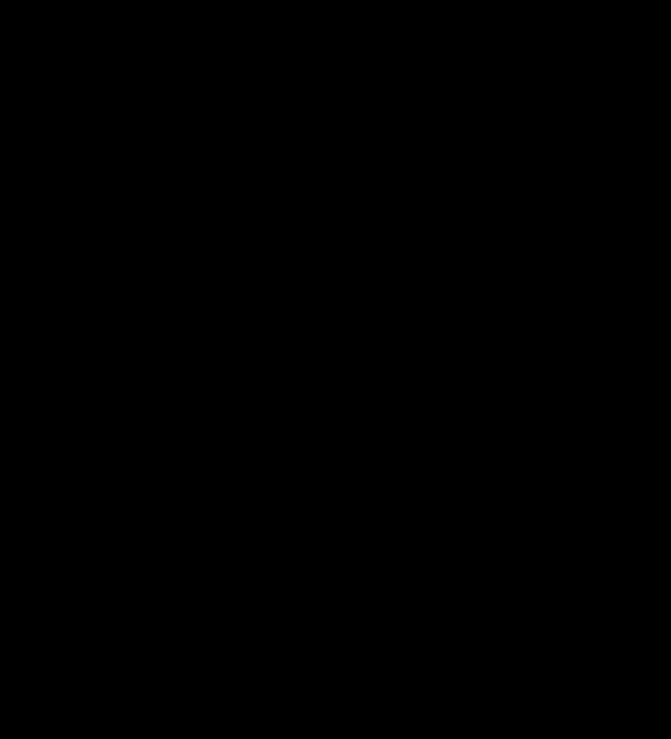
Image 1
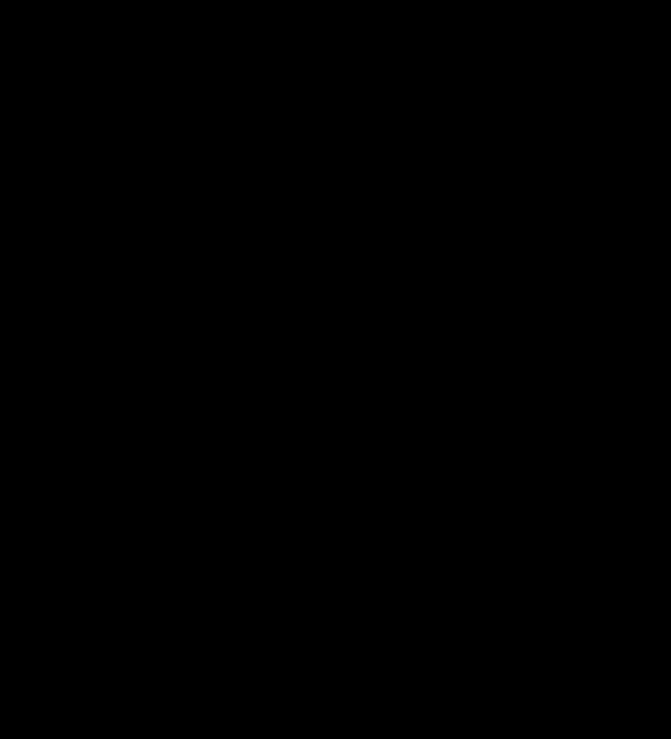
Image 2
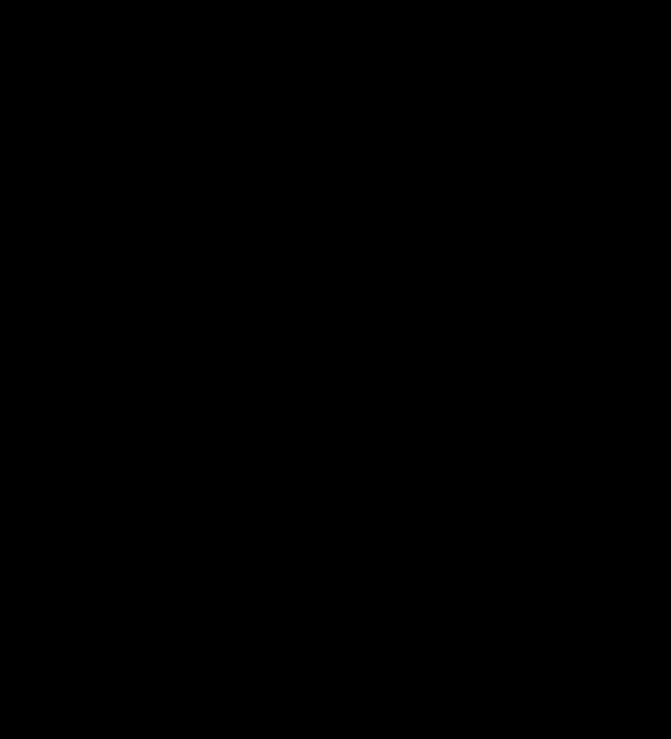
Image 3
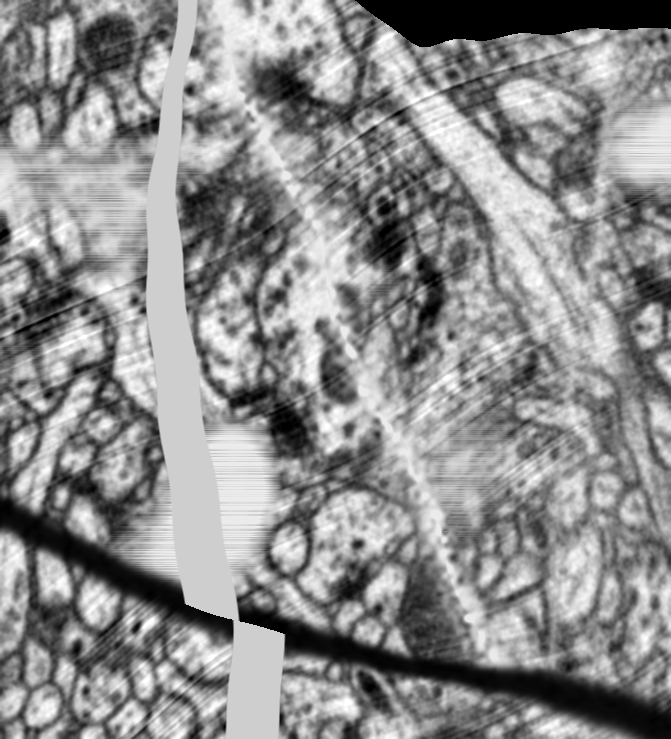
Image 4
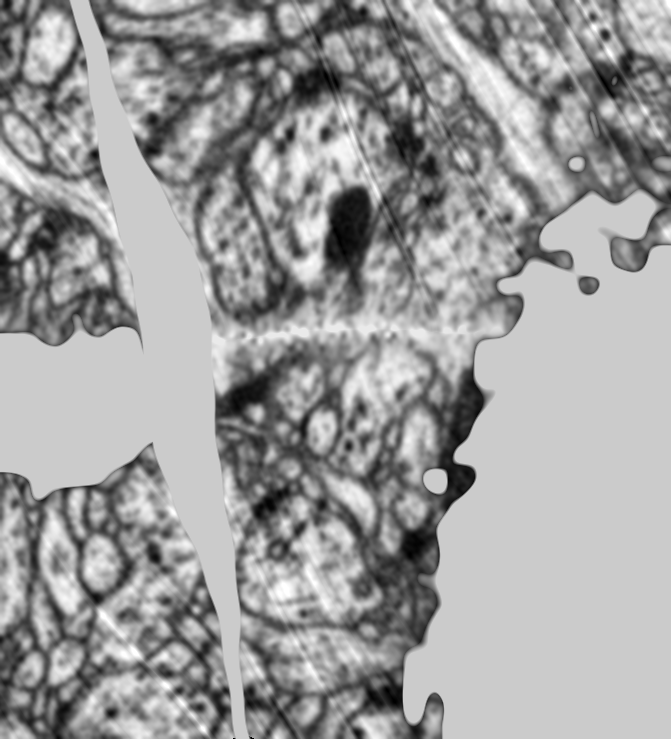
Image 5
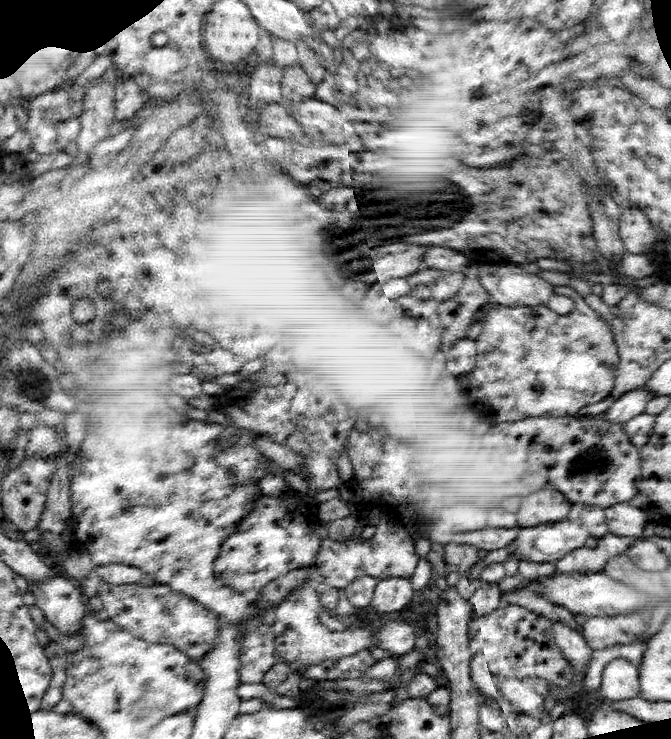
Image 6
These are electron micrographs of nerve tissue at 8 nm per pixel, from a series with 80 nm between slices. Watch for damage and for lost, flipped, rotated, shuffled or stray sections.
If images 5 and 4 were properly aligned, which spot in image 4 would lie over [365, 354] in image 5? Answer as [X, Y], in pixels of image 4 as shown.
[348, 489]

